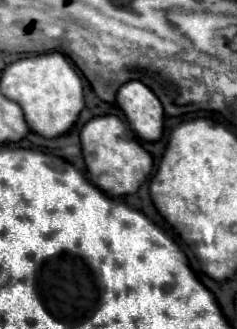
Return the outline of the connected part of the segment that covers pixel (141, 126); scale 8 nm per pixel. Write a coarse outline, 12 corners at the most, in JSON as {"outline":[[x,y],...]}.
{"outline":[[140,81],[118,89],[118,107],[144,141],[158,141],[164,109]]}

